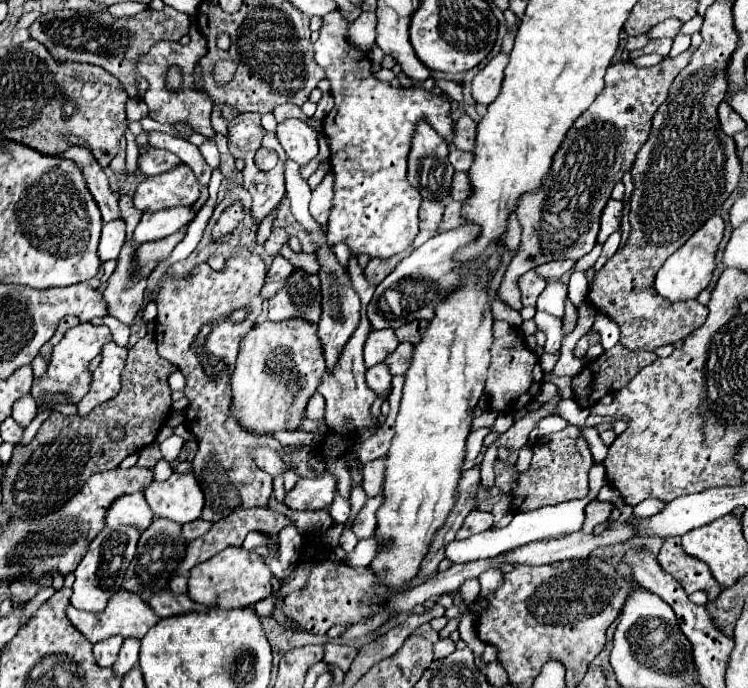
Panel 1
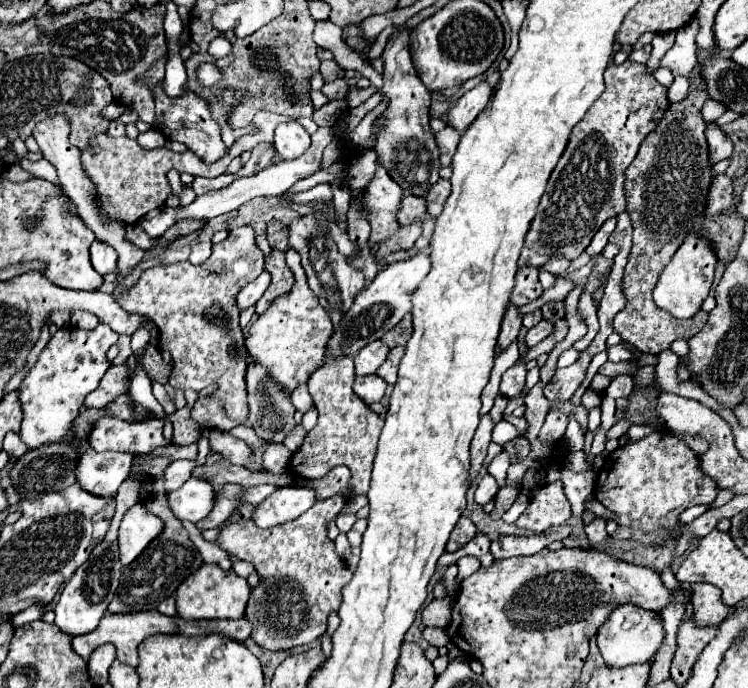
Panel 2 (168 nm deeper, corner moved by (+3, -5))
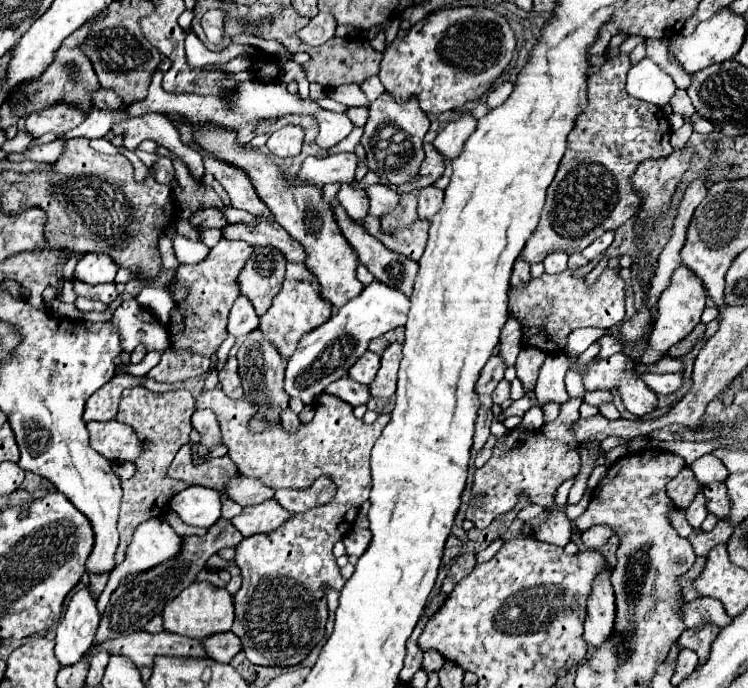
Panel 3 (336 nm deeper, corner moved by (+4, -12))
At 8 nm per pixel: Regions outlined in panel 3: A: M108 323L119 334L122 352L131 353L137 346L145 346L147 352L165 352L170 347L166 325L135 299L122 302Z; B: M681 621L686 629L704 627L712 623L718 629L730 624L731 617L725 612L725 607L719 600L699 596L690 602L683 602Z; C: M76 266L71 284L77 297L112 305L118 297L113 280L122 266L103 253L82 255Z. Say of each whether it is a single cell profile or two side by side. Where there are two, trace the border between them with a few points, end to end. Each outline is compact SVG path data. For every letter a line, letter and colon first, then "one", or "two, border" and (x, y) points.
A: one
B: one
C: two, border (73, 279), (93, 284), (112, 283)

